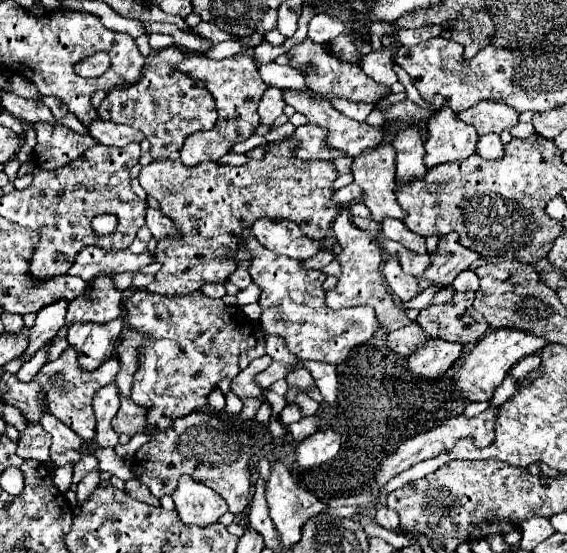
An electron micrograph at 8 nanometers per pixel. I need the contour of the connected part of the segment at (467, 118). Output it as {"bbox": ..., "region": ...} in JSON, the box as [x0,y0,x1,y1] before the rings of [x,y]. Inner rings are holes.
{"bbox":[457,100,519,136],"region":[[[483,100],[477,102],[475,106],[463,110],[457,114],[459,120],[465,124],[471,124],[479,136],[495,132],[501,134],[503,130],[511,130],[519,122],[519,112],[505,102],[495,102],[495,100]]]}

